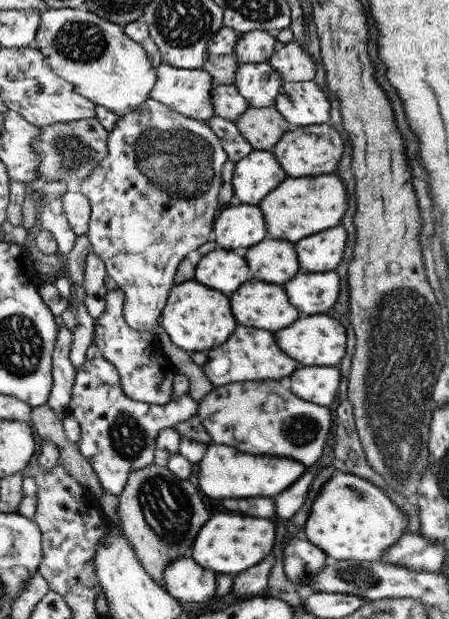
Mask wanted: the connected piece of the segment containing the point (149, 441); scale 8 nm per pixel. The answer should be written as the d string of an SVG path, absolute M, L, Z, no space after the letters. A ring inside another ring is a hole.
M100 355L76 368L70 409L80 425L80 452L91 464L102 489L118 496L125 491L131 472L154 463L159 432L191 422L198 412L198 402L185 399L171 400L167 405L139 403L122 389L118 368Z

